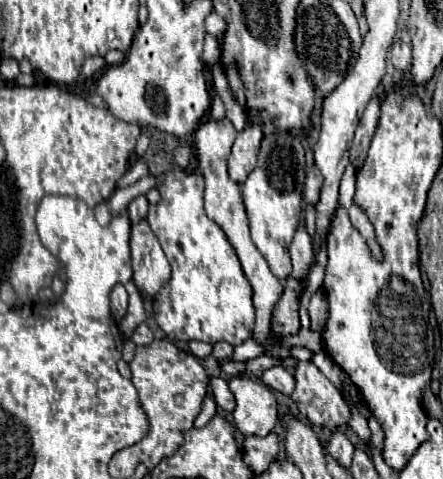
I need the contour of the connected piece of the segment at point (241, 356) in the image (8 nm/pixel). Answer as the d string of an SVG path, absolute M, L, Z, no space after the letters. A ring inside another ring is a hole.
M249 338L247 342L239 344L235 348L235 354L231 360L237 360L237 362L243 362L243 360L249 360L249 358L255 358L255 356L261 356L263 350L259 350L259 346L255 346L255 340Z

